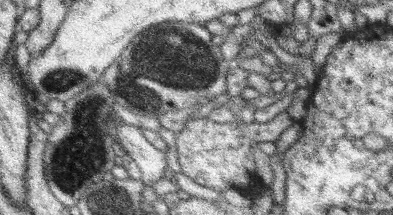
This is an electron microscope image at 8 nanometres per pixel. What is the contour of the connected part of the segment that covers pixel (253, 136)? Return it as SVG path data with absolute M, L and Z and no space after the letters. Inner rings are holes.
M284 111L264 124L217 124L205 117L187 121L175 135L176 158L181 173L188 176L192 182L222 194L229 190L234 182L246 182L250 176L255 175L251 153L253 146L260 142L276 142L282 131L293 122Z

